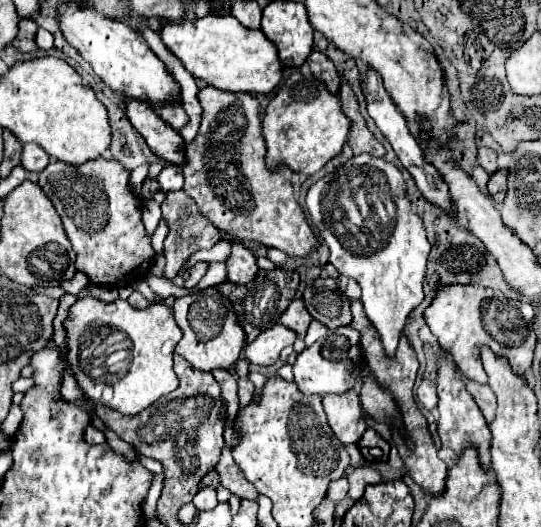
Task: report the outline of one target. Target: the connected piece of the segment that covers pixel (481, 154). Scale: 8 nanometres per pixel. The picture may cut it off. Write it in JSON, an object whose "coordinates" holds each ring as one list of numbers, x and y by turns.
{"coordinates":[[479,148,477,150,477,162,479,162,479,166,483,166,485,168,485,172,495,172,497,170,497,154,493,152,493,150,487,150,487,148]]}

